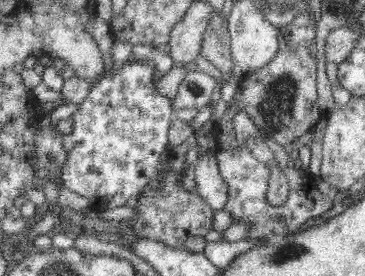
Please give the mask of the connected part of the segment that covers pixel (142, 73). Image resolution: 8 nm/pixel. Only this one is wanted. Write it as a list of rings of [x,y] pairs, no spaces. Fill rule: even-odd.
[[[133,57],[112,75],[106,75],[102,79],[98,77],[96,85],[89,89],[86,99],[77,104],[76,112],[71,115],[72,132],[62,136],[68,159],[65,159],[60,168],[61,186],[88,199],[90,205],[99,204],[104,208],[109,205],[115,207],[144,189],[150,177],[154,177],[158,159],[170,148],[168,134],[175,116],[174,100],[156,90],[156,83],[160,79],[156,66]],[[114,75],[118,75],[120,87],[114,87]]]

